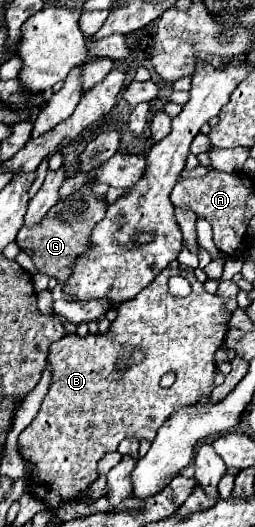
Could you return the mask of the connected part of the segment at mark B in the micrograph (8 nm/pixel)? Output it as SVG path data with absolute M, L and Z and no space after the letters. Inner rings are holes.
M164 269L164 271L158 275L158 279L154 279L154 283L148 285L144 291L140 291L132 301L120 303L120 307L118 307L118 317L116 317L116 321L110 325L110 329L108 329L106 333L88 333L86 337L78 337L76 333L68 333L68 335L64 335L64 339L60 339L60 341L56 341L56 343L50 345L50 351L48 351L48 363L52 365L52 385L50 385L50 391L48 391L48 395L46 395L46 399L44 399L44 403L42 403L42 407L40 407L36 419L34 419L34 421L20 433L20 437L18 437L18 447L20 447L22 457L34 465L34 469L32 469L32 473L30 473L30 477L28 477L28 493L30 493L32 497L40 499L42 503L46 503L50 509L56 509L56 507L60 507L62 503L68 503L68 501L82 501L82 499L86 499L86 497L88 497L88 489L90 489L90 485L92 485L94 481L88 481L88 483L86 483L86 481L76 481L76 479L94 477L94 475L96 475L96 479L98 479L98 461L100 461L106 453L116 451L122 439L126 439L126 437L136 437L136 439L154 441L158 429L164 425L164 421L168 419L168 415L170 415L172 411L178 411L178 409L182 409L182 407L186 407L186 405L196 403L198 399L210 395L212 389L216 387L216 385L214 385L214 375L216 375L216 359L214 359L214 353L216 353L216 351L224 345L224 341L226 341L228 321L230 321L232 313L224 307L222 299L220 299L218 295L208 293L208 291L204 289L204 283L200 283L192 273L188 273L188 281L192 283L192 293L190 293L188 297L174 297L174 295L170 295L170 293L168 293L168 279L174 277L174 275L184 275L184 273L182 273L180 269ZM138 349L144 351L144 359L142 359L140 363L128 363L128 357L130 357L134 351L138 351ZM168 371L174 371L174 373L176 373L176 383L174 383L172 387L168 387L168 389L162 389L162 387L160 387L160 377L162 377L164 373L168 373Z

